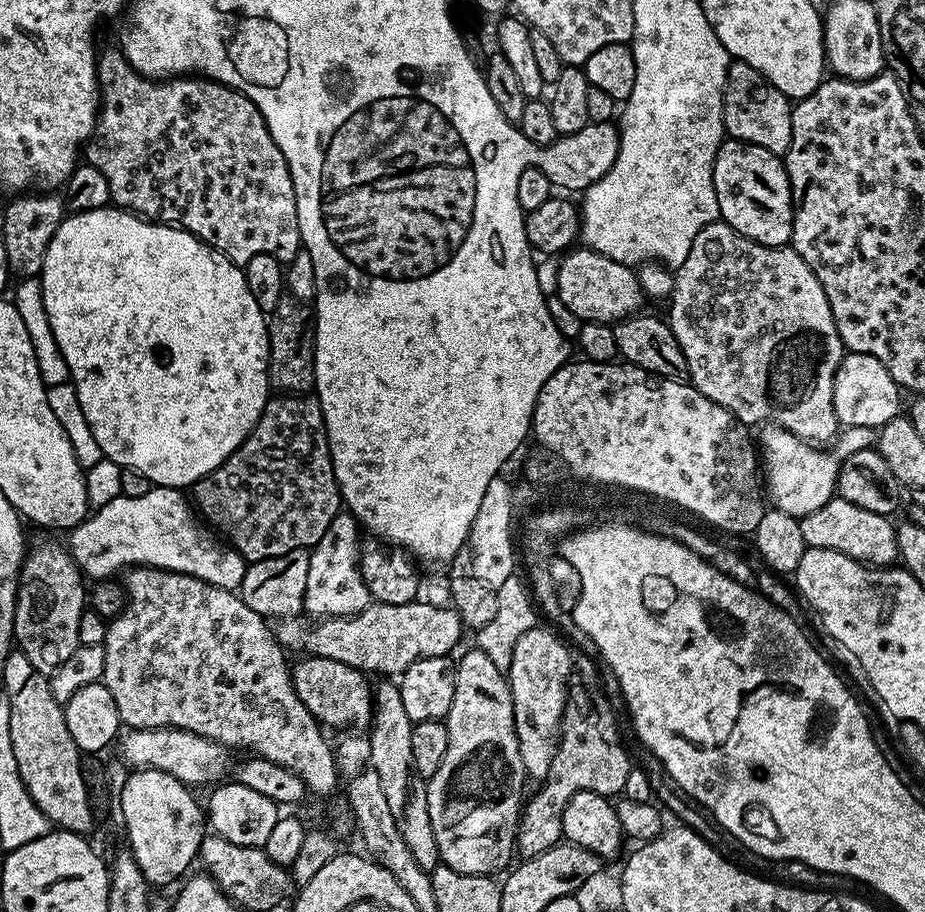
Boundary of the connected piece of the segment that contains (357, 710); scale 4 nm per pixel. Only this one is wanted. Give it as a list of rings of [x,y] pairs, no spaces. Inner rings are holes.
[[[305,655],[297,660],[300,661],[297,664],[295,661],[290,668],[292,685],[298,694],[298,698],[302,698],[302,706],[306,706],[306,710],[310,710],[310,714],[314,719],[320,721],[321,725],[324,726],[333,724],[336,728],[344,728],[340,730],[364,730],[371,725],[374,711],[374,688],[371,683],[368,685],[369,677],[365,673],[359,672],[353,666],[346,666],[342,662],[336,662],[332,658]]]

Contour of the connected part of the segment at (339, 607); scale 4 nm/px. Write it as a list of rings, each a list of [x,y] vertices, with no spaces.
[[[347,510],[330,522],[330,530],[310,550],[310,574],[306,578],[304,612],[312,618],[358,615],[373,604],[373,598],[360,573],[362,529]]]

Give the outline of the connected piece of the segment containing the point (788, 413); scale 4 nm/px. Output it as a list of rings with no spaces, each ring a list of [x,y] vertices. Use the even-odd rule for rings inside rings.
[[[723,222],[708,224],[702,230],[698,230],[698,234],[694,238],[694,246],[690,250],[690,254],[686,254],[686,262],[682,262],[682,266],[675,269],[670,293],[671,300],[672,305],[668,308],[666,319],[672,328],[674,338],[678,338],[678,346],[682,346],[682,354],[686,354],[687,375],[700,393],[730,410],[740,421],[749,426],[755,426],[758,422],[773,424],[786,429],[808,443],[820,446],[835,436],[836,430],[840,428],[840,423],[837,415],[834,414],[834,374],[837,373],[837,366],[840,365],[841,358],[846,354],[846,349],[838,334],[837,326],[834,325],[830,302],[826,298],[818,278],[812,273],[810,266],[806,266],[806,262],[802,262],[802,258],[792,247],[771,248],[738,234],[729,224]]]

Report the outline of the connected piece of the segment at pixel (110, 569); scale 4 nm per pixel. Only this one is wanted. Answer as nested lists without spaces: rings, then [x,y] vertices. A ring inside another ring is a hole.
[[[154,486],[150,490],[150,494],[142,494],[142,498],[120,495],[110,501],[108,505],[95,509],[88,519],[67,533],[66,547],[73,562],[79,566],[85,577],[92,576],[93,581],[107,580],[125,570],[131,570],[137,566],[147,566],[149,568],[165,568],[167,572],[185,572],[219,588],[239,589],[246,567],[244,557],[235,548],[225,546],[215,531],[205,527],[201,517],[194,511],[189,497],[187,500],[184,495],[185,493],[178,488]]]

